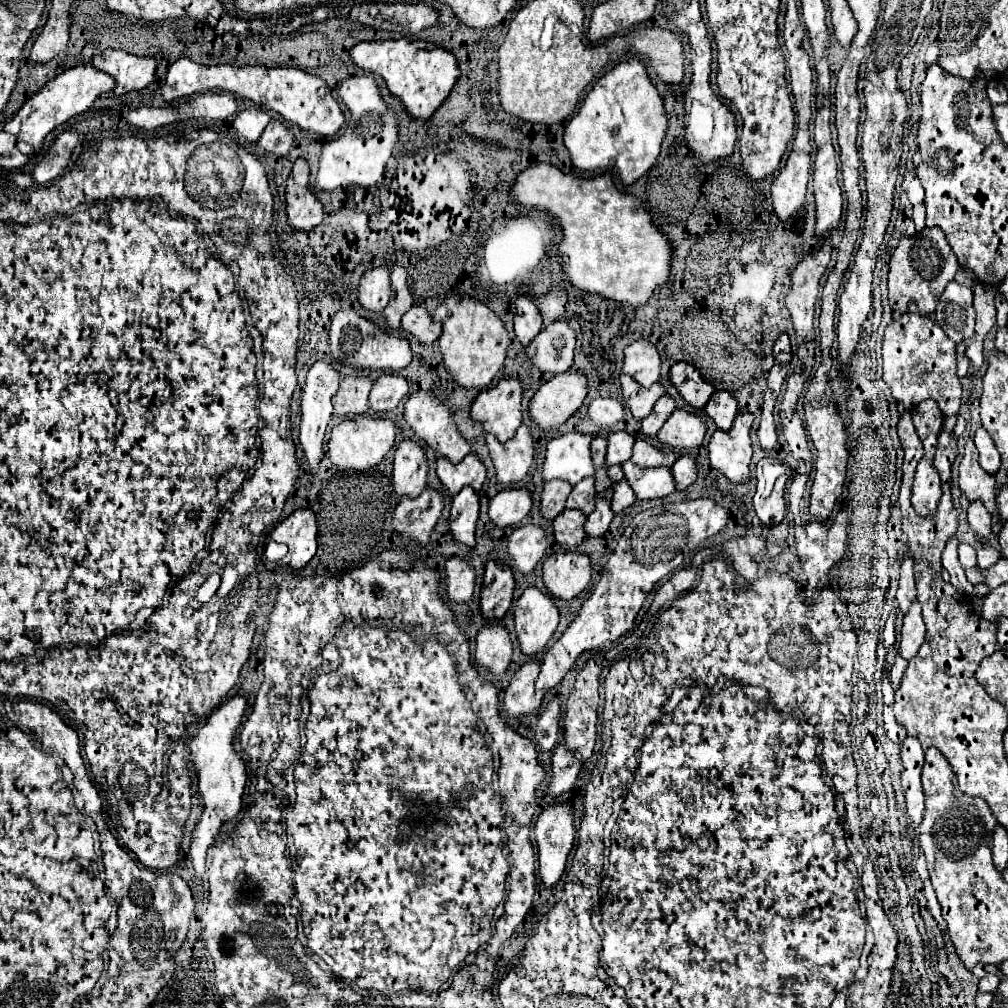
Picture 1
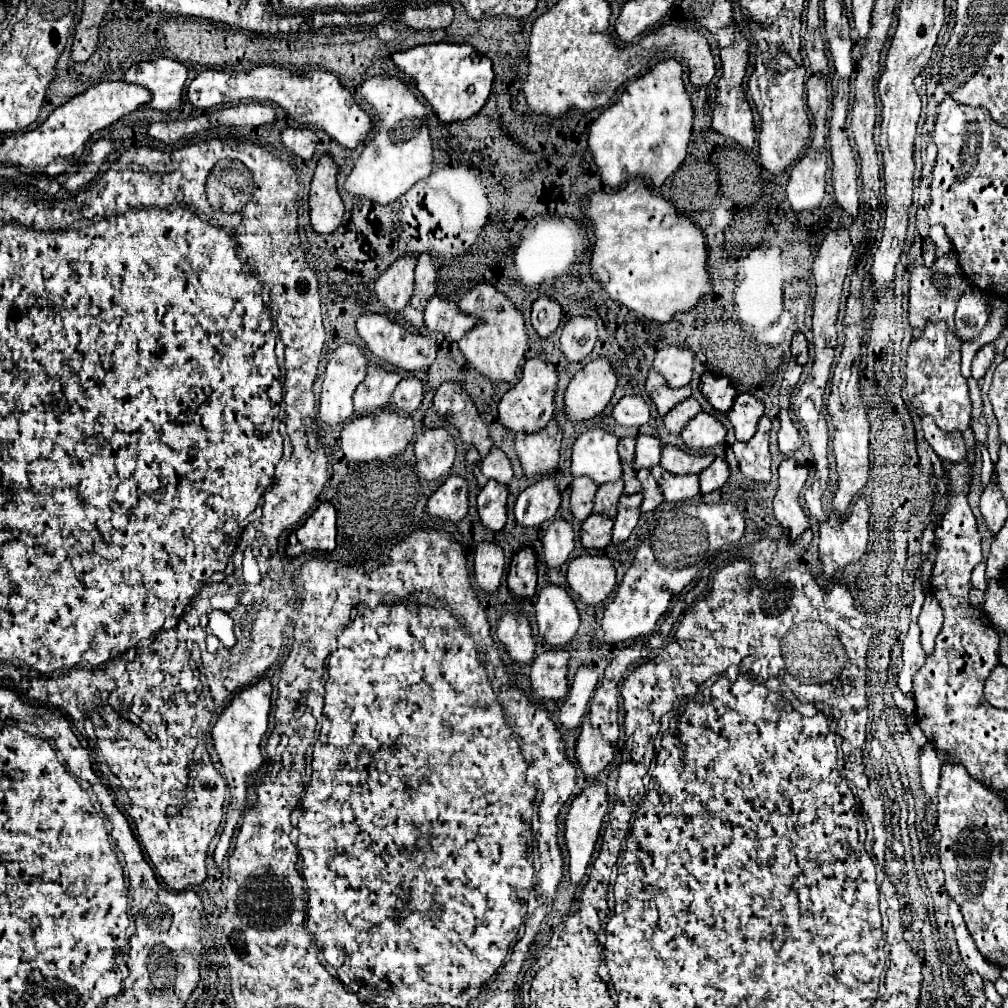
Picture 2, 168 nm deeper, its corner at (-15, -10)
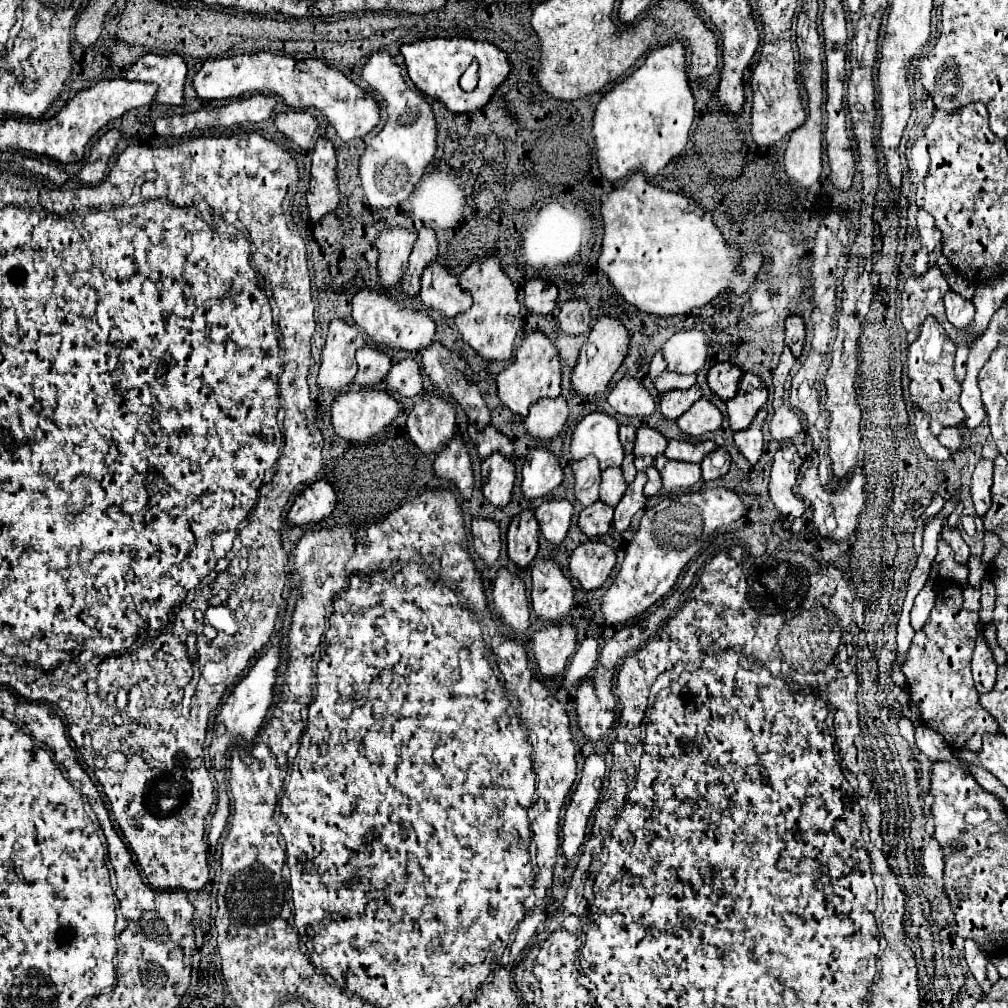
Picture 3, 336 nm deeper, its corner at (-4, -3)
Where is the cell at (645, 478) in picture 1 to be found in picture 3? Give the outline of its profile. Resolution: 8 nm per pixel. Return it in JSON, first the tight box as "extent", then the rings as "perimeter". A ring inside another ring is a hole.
{"extent":[655,455,701,489],"perimeter":[[[663,455],[655,459],[655,467],[661,473],[663,489],[675,489],[675,487],[691,487],[701,481],[701,469],[695,463],[683,463],[683,461],[671,461]]]}

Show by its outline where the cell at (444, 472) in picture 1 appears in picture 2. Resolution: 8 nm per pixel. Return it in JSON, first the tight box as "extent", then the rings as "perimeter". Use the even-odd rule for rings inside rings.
{"extent":[470,446,514,488],"perimeter":[[[496,446],[488,452],[488,456],[486,456],[482,462],[470,464],[470,468],[472,468],[474,476],[478,478],[478,486],[480,486],[480,488],[482,488],[488,480],[498,480],[498,482],[502,482],[502,484],[508,484],[508,482],[512,480],[512,474],[514,474],[510,460],[508,460],[506,454],[504,454],[500,448],[496,448]]]}

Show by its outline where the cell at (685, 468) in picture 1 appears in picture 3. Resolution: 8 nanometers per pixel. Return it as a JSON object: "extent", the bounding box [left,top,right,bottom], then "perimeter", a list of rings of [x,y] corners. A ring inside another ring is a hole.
{"extent":[701,457,729,481],"perimeter":[[[705,457],[703,459],[703,463],[701,463],[701,473],[703,473],[703,481],[711,481],[711,479],[717,479],[717,477],[721,477],[721,475],[725,475],[727,473],[727,469],[729,469],[729,459],[725,461],[725,465],[723,467],[713,467],[711,465],[711,459],[709,457]]]}

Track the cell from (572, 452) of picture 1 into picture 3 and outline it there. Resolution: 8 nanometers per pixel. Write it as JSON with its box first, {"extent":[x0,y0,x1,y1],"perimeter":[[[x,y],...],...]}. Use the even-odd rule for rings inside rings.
{"extent":[571,413,623,469],"perimeter":[[[607,413],[585,415],[571,435],[571,459],[579,461],[587,455],[599,459],[599,469],[621,467],[623,447],[617,437],[619,423]]]}

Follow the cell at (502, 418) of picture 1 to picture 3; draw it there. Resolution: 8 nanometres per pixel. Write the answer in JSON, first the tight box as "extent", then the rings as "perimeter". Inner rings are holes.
{"extent":[497,331,561,417],"perimeter":[[[531,331],[525,335],[521,347],[515,353],[515,361],[497,377],[497,393],[505,407],[509,407],[515,415],[527,417],[529,407],[543,397],[555,399],[561,393],[561,365],[555,345],[541,333]]]}

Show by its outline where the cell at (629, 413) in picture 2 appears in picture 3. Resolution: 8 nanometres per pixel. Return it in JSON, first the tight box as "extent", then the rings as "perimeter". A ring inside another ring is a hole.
{"extent":[607,377,655,417],"perimeter":[[[623,377],[607,395],[607,403],[621,415],[647,417],[655,411],[655,401],[639,379]]]}

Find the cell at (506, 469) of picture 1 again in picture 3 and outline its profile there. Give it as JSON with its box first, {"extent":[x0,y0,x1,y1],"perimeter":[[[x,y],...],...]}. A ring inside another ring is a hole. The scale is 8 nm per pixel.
{"extent":[523,397,569,441],"perimeter":[[[561,397],[537,401],[537,405],[529,409],[529,415],[523,421],[525,433],[539,441],[551,441],[565,425],[567,415],[569,415],[567,403]]]}

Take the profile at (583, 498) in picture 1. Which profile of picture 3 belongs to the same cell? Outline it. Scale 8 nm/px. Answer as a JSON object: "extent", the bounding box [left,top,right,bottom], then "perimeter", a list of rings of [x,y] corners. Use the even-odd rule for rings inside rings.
{"extent":[599,469,627,507],"perimeter":[[[605,469],[601,473],[601,487],[599,487],[599,499],[609,505],[615,507],[619,503],[619,499],[623,497],[627,489],[627,483],[621,477],[621,469]]]}

